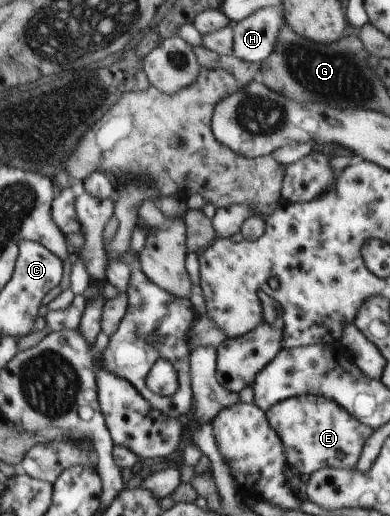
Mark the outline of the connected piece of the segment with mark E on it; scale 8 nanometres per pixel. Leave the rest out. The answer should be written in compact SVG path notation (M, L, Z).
M304 394L269 407L269 425L279 434L290 467L309 475L322 468L353 468L358 461L363 441L371 428L361 424L345 408L332 400Z

